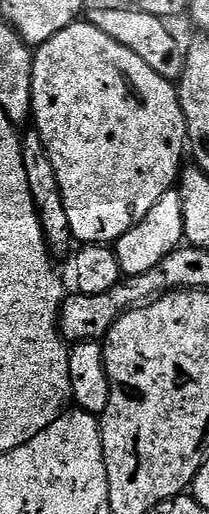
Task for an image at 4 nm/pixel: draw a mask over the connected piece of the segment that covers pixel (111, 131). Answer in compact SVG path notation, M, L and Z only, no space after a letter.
M87 20L70 23L66 28L62 28L62 32L58 32L58 36L35 47L32 63L34 72L32 73L31 121L36 122L35 133L40 135L42 144L50 156L54 176L58 176L58 188L62 196L62 204L66 208L68 230L72 233L73 239L80 244L114 244L127 230L140 223L142 216L146 216L146 212L150 212L150 208L154 208L154 204L158 204L158 200L162 200L162 196L167 190L171 190L177 185L182 169L180 157L186 154L187 139L187 124L179 104L177 87L169 79L158 76L158 72L154 72L154 68L150 68L150 64L146 64L146 60L134 56L134 52L130 52L130 48L118 44L118 40L110 40L110 36L106 36L106 32L94 28Z

